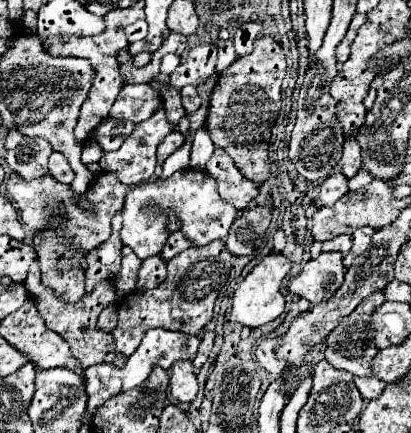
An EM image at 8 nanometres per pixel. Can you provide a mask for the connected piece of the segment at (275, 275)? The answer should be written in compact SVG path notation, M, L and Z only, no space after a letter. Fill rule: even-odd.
M270 253L268 257L264 257L242 279L240 287L234 291L230 321L236 321L244 327L262 327L262 325L274 321L276 317L280 317L280 313L284 311L284 295L280 293L280 283L286 277L286 273L290 273L290 267L292 267L290 261L282 253Z

